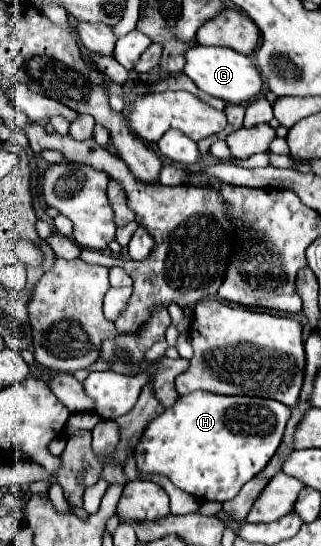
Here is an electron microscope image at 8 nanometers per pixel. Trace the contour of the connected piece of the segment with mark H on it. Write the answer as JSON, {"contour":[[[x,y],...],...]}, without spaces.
{"contour":[[[200,390],[190,392],[186,396],[180,396],[170,408],[164,408],[164,412],[158,414],[154,420],[150,420],[148,426],[144,428],[144,434],[138,446],[134,448],[138,476],[140,474],[166,476],[174,486],[192,494],[198,500],[228,502],[240,492],[240,488],[248,480],[252,480],[270,462],[282,440],[288,416],[290,408],[270,398],[220,396]]]}

